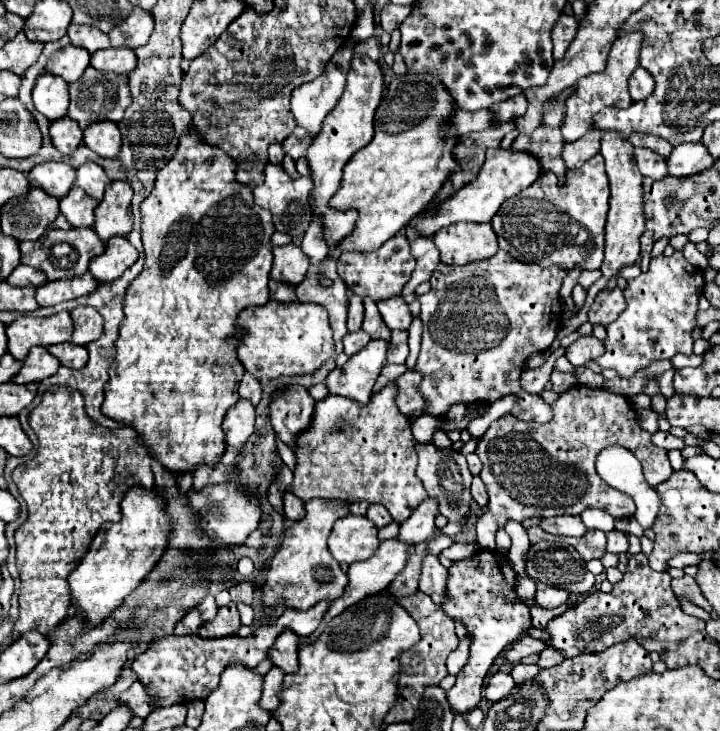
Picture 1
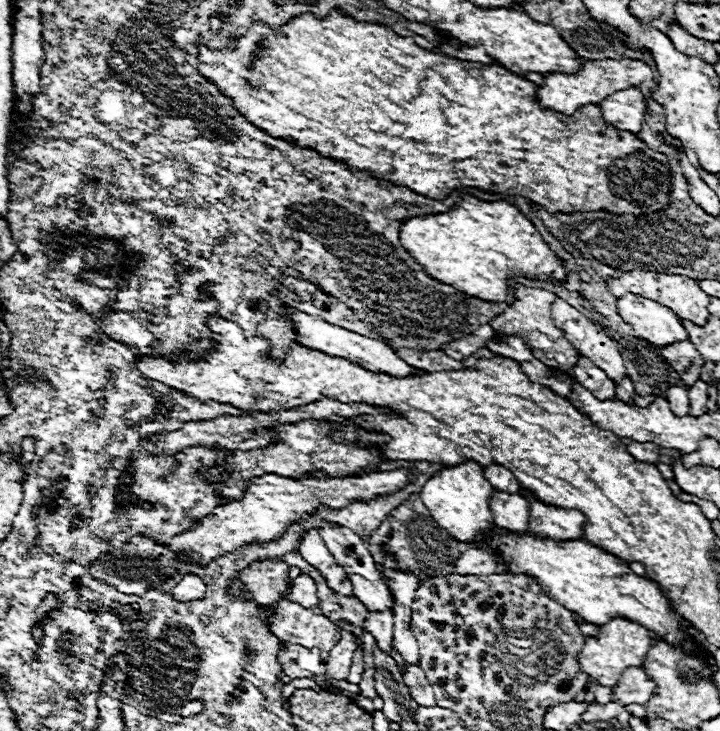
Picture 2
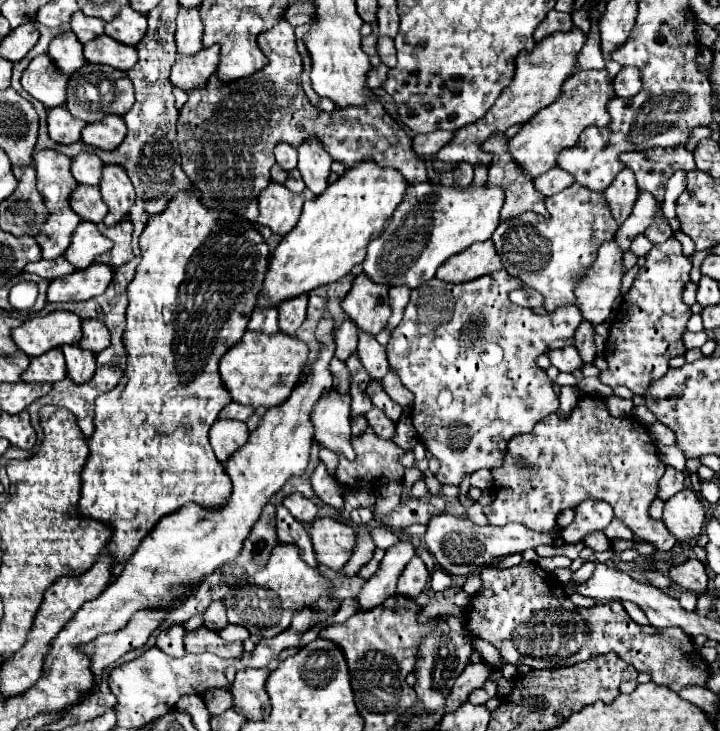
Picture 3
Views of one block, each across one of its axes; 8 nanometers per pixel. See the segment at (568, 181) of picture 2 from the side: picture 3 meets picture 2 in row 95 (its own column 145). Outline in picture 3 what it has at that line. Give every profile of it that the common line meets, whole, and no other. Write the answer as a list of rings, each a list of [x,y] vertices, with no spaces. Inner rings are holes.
[[[188,188],[188,192],[180,192],[178,196],[174,196],[162,214],[156,214],[156,216],[152,216],[152,220],[148,220],[148,224],[140,236],[140,248],[142,248],[142,260],[136,268],[134,280],[128,284],[128,310],[126,310],[128,324],[126,324],[126,332],[124,332],[124,340],[122,340],[126,354],[128,354],[128,364],[126,364],[126,372],[124,372],[126,382],[122,382],[122,386],[116,388],[114,392],[108,392],[96,400],[96,416],[94,416],[96,428],[94,428],[94,434],[88,438],[90,456],[82,470],[82,496],[80,496],[80,506],[78,506],[78,510],[86,518],[110,522],[114,526],[114,534],[110,538],[108,550],[116,562],[128,560],[132,556],[132,552],[138,548],[138,544],[142,542],[142,538],[166,514],[176,512],[178,508],[182,508],[188,502],[198,502],[202,506],[214,508],[218,504],[224,504],[230,498],[232,482],[230,482],[228,474],[224,472],[224,464],[216,460],[212,446],[208,444],[210,426],[216,422],[220,410],[232,400],[220,380],[218,362],[234,344],[238,344],[242,340],[242,336],[248,328],[248,316],[252,314],[252,308],[256,306],[256,298],[258,298],[258,292],[262,288],[262,282],[264,282],[264,276],[266,276],[268,264],[270,264],[268,244],[262,238],[256,224],[250,224],[242,216],[236,216],[234,212],[228,212],[228,210],[206,208],[200,200],[200,192],[196,192],[194,188]]]

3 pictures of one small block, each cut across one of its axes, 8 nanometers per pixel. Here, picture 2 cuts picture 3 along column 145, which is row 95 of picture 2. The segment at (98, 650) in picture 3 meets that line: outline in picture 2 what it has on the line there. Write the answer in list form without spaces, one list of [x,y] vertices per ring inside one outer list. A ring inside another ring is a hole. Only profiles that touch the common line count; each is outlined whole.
[[[638,88],[618,90],[616,94],[610,94],[604,102],[600,102],[600,106],[604,110],[604,120],[614,124],[616,128],[630,132],[642,130],[648,104]]]

